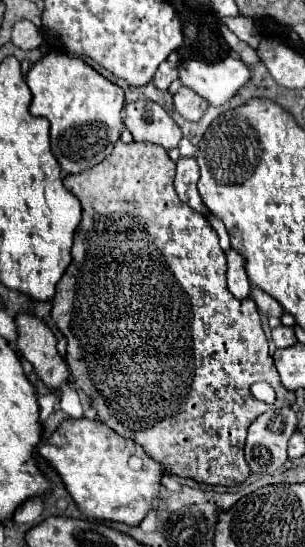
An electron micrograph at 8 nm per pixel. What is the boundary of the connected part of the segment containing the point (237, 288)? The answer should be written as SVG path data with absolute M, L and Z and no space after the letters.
M231 248L225 252L227 256L227 286L229 286L229 292L243 300L249 296L249 290L251 290L251 284L249 284L249 278L247 278L247 272L245 272L245 258L241 258L241 254L233 252Z

